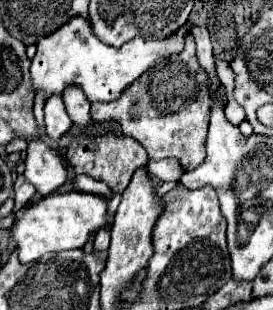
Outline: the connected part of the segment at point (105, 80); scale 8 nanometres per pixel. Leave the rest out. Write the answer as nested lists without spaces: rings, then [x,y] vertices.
[[[84,17],[70,19],[64,27],[58,27],[52,35],[40,39],[38,51],[32,59],[32,83],[34,89],[44,89],[46,97],[62,93],[68,83],[76,83],[84,89],[90,103],[94,101],[114,101],[118,99],[144,71],[150,71],[156,61],[166,59],[168,55],[178,55],[184,47],[184,37],[188,27],[180,27],[176,33],[164,39],[132,39],[122,47],[104,45],[92,31],[90,23]]]

